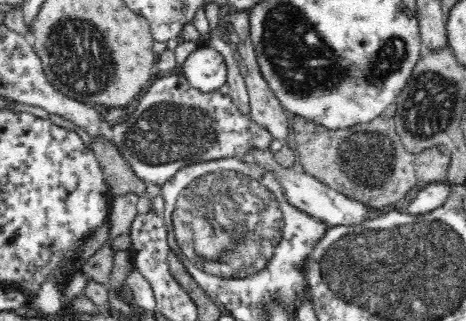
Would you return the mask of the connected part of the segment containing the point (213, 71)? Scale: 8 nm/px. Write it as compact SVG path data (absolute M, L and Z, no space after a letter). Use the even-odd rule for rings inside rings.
M199 44L181 65L191 86L203 93L219 91L227 81L227 60L221 52Z

